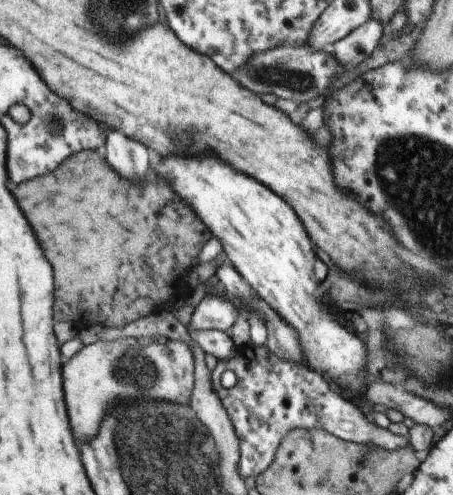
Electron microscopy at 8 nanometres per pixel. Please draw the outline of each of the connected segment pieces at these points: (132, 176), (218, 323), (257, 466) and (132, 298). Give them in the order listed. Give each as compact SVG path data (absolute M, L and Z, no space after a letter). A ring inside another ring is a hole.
M109 132L103 148L107 162L111 162L111 170L115 170L121 178L127 178L135 184L145 180L149 172L145 146L125 138L119 132Z
M225 292L223 297L206 293L193 309L187 328L195 331L215 329L227 333L238 315L230 300L231 297Z
M265 346L237 348L230 359L216 362L210 380L238 440L237 474L242 479L264 473L273 464L285 434L295 429L323 429L344 441L387 451L408 446L405 436L368 422L359 406L337 394L321 374L280 359ZM225 370L231 370L236 376L236 384L232 388L223 388L219 383L219 376Z
M93 150L73 154L67 158L67 162L63 162L63 166L59 166L59 170L55 170L55 174L23 182L23 186L11 184L11 190L15 190L19 206L27 210L27 218L31 218L35 234L39 234L39 242L43 242L43 250L47 250L51 266L55 266L55 322L67 320L77 331L95 324L120 329L138 318L171 308L177 272L179 278L183 278L183 268L189 268L191 260L211 237L207 226L193 216L193 212L163 180L157 180L155 184L143 184L141 188L119 180L107 170L103 158Z

